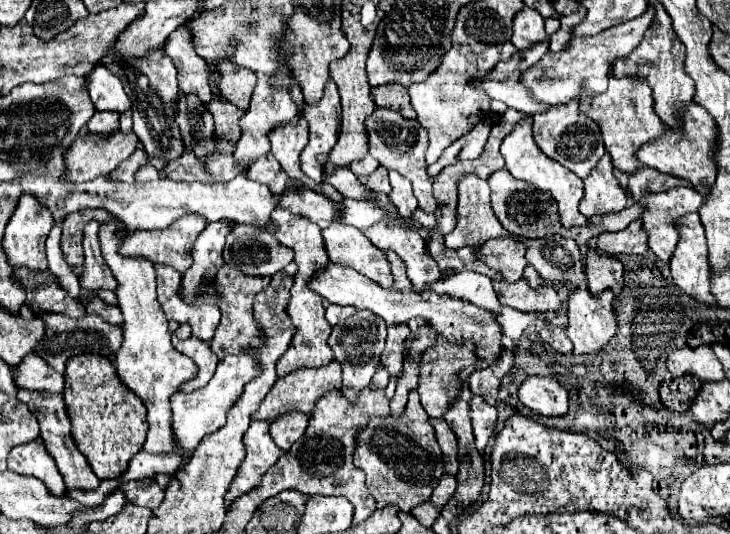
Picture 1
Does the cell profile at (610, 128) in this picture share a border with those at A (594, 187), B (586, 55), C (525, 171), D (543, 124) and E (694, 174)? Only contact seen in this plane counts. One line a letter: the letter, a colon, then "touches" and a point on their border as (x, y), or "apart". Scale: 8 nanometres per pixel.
A: touches (612, 163)
B: touches (599, 94)
C: apart
D: touches (596, 124)
E: touches (646, 143)

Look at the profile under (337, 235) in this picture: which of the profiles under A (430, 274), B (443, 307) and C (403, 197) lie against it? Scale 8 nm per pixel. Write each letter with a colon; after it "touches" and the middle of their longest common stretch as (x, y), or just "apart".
A: touches (373, 242)
B: touches (362, 274)
C: apart

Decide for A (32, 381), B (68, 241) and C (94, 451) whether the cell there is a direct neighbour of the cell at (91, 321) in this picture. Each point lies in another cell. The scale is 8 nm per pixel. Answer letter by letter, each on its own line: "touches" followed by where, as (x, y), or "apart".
A: touches (48, 363)
B: apart
C: touches (87, 353)

